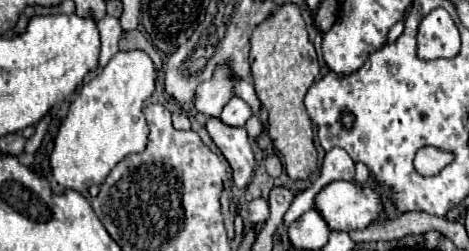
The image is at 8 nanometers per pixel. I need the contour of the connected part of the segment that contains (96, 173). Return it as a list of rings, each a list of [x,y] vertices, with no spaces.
[[[128,51],[128,53],[116,53],[108,65],[98,73],[90,83],[84,83],[78,97],[70,103],[68,115],[62,121],[58,135],[54,139],[54,151],[50,153],[50,167],[52,167],[52,181],[50,187],[54,193],[66,193],[68,189],[74,189],[78,193],[86,191],[90,185],[100,185],[106,175],[130,153],[140,153],[146,147],[146,135],[148,125],[142,113],[142,107],[146,99],[154,93],[154,77],[156,69],[150,57],[144,51]]]

